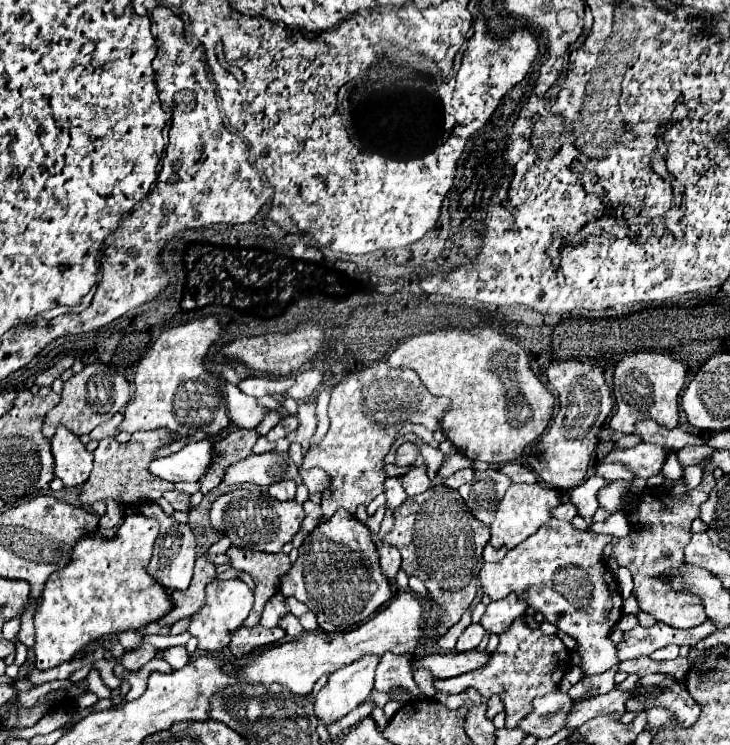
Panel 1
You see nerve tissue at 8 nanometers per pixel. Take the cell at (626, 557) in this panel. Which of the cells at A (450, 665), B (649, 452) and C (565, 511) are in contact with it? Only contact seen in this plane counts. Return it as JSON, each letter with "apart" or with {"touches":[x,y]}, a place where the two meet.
{"A":"apart","B":{"touches":[639,490]},"C":"apart"}

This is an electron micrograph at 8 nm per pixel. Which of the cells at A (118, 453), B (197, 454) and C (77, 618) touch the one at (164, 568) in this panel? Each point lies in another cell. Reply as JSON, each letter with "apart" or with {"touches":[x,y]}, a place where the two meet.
{"A":{"touches":[148,502]},"B":"apart","C":{"touches":[152,551]}}

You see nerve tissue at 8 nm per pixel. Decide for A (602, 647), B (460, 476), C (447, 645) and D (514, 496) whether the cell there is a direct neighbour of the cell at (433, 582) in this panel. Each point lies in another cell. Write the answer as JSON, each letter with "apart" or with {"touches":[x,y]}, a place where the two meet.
{"A":{"touches":[478,574]},"B":{"touches":[449,486]},"C":{"touches":[453,624]},"D":{"touches":[489,534]}}

